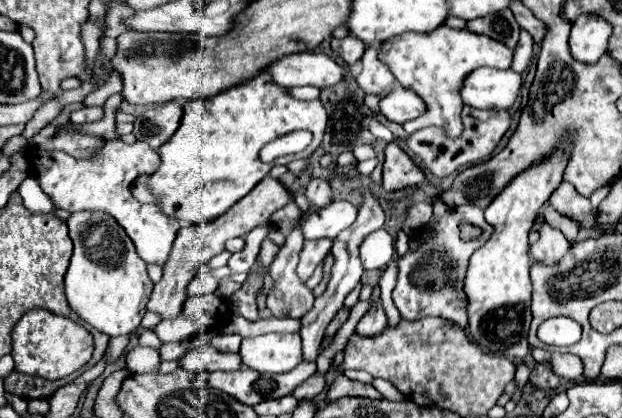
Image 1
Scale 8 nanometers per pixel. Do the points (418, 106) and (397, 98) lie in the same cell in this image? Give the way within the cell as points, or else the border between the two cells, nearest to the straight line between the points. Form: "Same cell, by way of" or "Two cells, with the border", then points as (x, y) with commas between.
Same cell, by way of (408, 103)

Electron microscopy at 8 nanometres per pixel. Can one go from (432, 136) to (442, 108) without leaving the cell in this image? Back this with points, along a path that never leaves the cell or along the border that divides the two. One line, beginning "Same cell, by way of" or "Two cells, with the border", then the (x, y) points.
Two cells, with the border (409, 134), (419, 131), (424, 127), (440, 126), (447, 131), (449, 136), (453, 138), (460, 136), (463, 131), (461, 112), (465, 104)

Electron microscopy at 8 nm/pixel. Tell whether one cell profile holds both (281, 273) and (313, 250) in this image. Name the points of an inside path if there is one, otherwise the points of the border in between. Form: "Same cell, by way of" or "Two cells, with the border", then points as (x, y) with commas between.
Two cells, with the border (305, 240), (304, 246), (303, 248), (301, 248), (299, 254), (299, 263), (296, 269), (298, 277), (301, 280), (305, 281)

